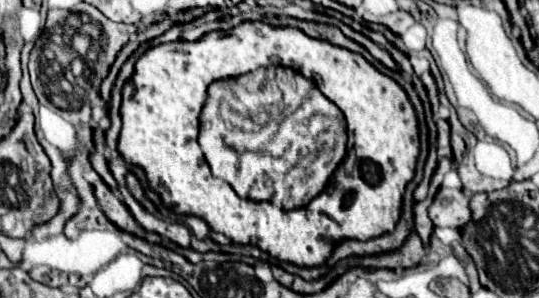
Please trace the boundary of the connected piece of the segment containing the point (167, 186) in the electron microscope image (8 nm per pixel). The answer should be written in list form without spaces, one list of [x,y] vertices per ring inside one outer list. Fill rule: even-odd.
[[[243,21],[239,23],[237,27],[229,29],[229,31],[209,31],[205,33],[201,39],[197,41],[173,41],[173,43],[161,43],[161,45],[155,45],[151,47],[147,53],[143,53],[137,63],[135,63],[135,71],[131,75],[131,79],[123,85],[123,91],[121,91],[121,109],[119,109],[119,115],[121,115],[121,133],[119,133],[119,141],[117,141],[117,149],[121,153],[121,157],[131,163],[131,165],[137,165],[145,171],[147,175],[147,181],[149,181],[149,187],[163,199],[163,205],[171,211],[175,211],[177,215],[195,215],[195,217],[201,217],[207,221],[207,225],[211,227],[211,231],[217,231],[217,233],[223,233],[227,239],[231,239],[233,243],[241,243],[241,245],[257,245],[261,251],[269,253],[271,257],[277,257],[281,261],[289,261],[289,263],[295,263],[299,267],[317,267],[317,265],[323,265],[333,247],[345,239],[359,239],[359,241],[365,241],[365,239],[373,239],[373,237],[379,237],[383,233],[389,233],[395,229],[395,223],[401,215],[401,199],[403,199],[403,193],[405,193],[405,187],[407,183],[413,179],[415,175],[415,163],[417,163],[417,157],[419,157],[419,127],[417,127],[417,117],[415,117],[415,111],[413,111],[413,105],[407,97],[407,93],[401,89],[401,85],[397,81],[393,81],[391,77],[379,73],[369,61],[365,61],[359,53],[353,53],[349,49],[343,49],[343,47],[337,47],[329,41],[323,41],[323,39],[313,39],[309,35],[305,35],[301,29],[295,29],[295,27],[275,27],[275,25],[269,25],[269,23],[263,23],[263,21]],[[269,65],[283,65],[283,67],[293,67],[295,71],[303,73],[307,79],[313,79],[315,85],[319,87],[319,91],[329,99],[333,101],[345,115],[345,121],[347,121],[347,129],[349,129],[349,141],[347,141],[347,155],[343,159],[343,163],[339,165],[339,169],[333,173],[327,189],[317,195],[309,205],[301,207],[301,209],[293,209],[293,211],[285,211],[285,209],[279,209],[279,207],[273,207],[269,203],[259,203],[255,207],[255,201],[251,199],[239,199],[237,193],[229,187],[229,183],[225,183],[223,179],[217,179],[211,175],[211,169],[205,161],[205,157],[201,155],[201,149],[199,149],[199,143],[197,143],[197,133],[199,133],[199,113],[201,113],[201,107],[207,99],[207,87],[217,81],[217,79],[227,79],[227,77],[235,77],[235,75],[243,75],[243,73],[249,73],[257,67],[269,67]]]

